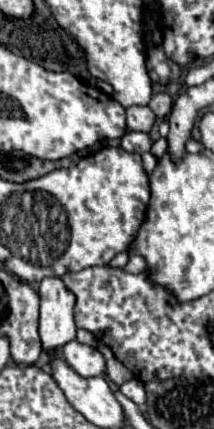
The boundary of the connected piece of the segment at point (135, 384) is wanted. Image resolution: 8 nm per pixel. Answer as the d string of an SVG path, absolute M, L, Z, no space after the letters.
M131 379L131 381L123 383L119 389L123 391L125 397L129 397L131 401L135 401L137 405L145 403L145 391L143 391L143 385L141 385L139 379Z

